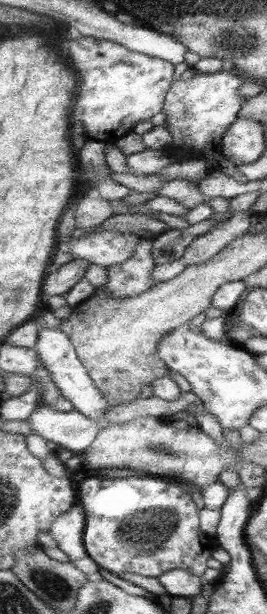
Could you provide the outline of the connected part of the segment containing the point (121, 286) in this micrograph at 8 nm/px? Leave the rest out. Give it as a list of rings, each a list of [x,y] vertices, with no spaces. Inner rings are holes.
[[[143,237],[140,246],[128,262],[106,266],[108,281],[102,288],[98,288],[96,293],[119,299],[138,296],[158,284],[152,276],[156,265],[152,258],[152,239]]]

